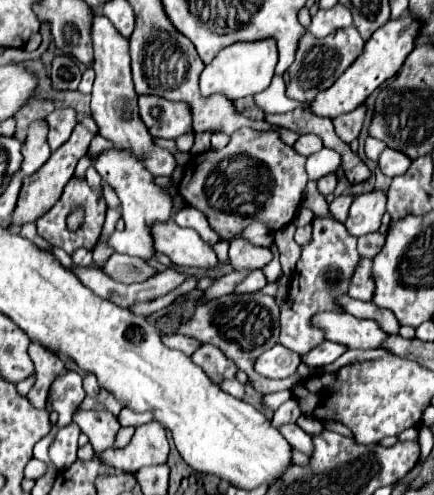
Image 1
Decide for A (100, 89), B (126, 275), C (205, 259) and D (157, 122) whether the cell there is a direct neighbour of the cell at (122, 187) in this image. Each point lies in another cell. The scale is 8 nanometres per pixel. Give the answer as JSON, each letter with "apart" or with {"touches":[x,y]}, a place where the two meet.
{"A":{"touches":[137,156]},"B":{"touches":[131,255]},"C":{"touches":[150,231]},"D":"apart"}

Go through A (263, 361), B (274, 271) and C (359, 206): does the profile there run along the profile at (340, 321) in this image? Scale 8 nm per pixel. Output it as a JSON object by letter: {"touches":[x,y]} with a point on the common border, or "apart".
{"A":"apart","B":"apart","C":"apart"}

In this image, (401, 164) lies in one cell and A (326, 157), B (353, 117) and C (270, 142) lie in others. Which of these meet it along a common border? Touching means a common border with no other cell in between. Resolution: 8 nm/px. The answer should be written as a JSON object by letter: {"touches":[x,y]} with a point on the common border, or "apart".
{"A":"apart","B":"apart","C":"apart"}

